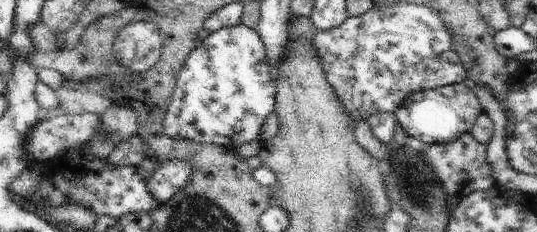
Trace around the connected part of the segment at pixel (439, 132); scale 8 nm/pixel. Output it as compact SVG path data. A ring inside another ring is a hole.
M467 82L449 84L432 90L421 90L408 95L394 113L396 120L411 137L423 143L451 143L469 133L478 115L483 112L472 85Z

